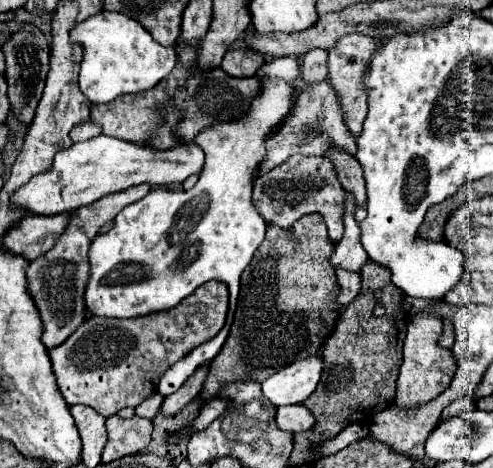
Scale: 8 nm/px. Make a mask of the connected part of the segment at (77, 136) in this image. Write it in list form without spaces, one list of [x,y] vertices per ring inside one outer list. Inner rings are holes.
[[[85,121],[85,123],[77,125],[77,129],[71,129],[71,141],[73,141],[73,143],[81,143],[81,141],[87,141],[87,139],[97,137],[97,135],[101,135],[101,131],[99,131],[99,127],[97,127],[95,123],[91,123],[91,121]]]

